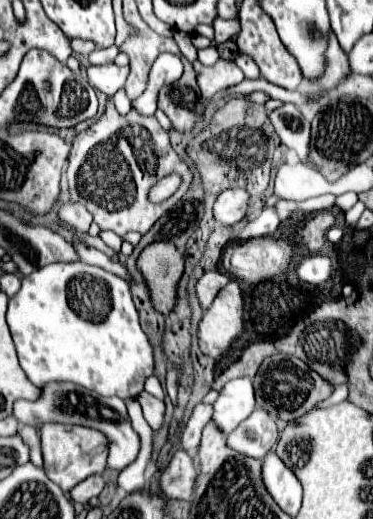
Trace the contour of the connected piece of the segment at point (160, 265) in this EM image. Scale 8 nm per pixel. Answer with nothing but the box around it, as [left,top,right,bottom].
[136,241,184,315]

